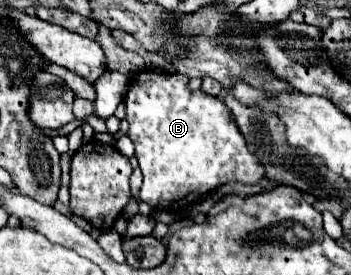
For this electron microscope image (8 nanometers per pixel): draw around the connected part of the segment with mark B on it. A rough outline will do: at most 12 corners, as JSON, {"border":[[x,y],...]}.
{"border":[[145,68],[123,102],[141,200],[254,185],[223,100]]}

